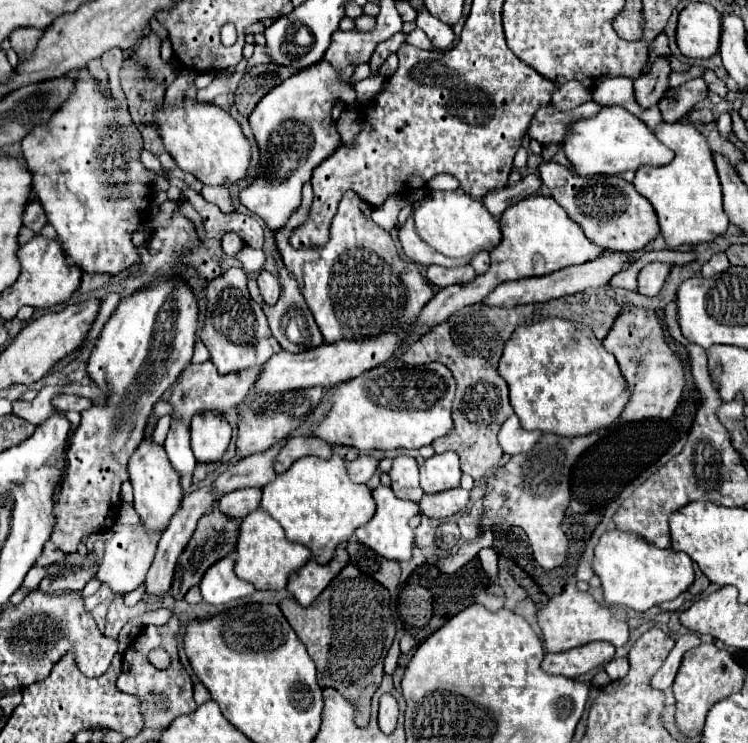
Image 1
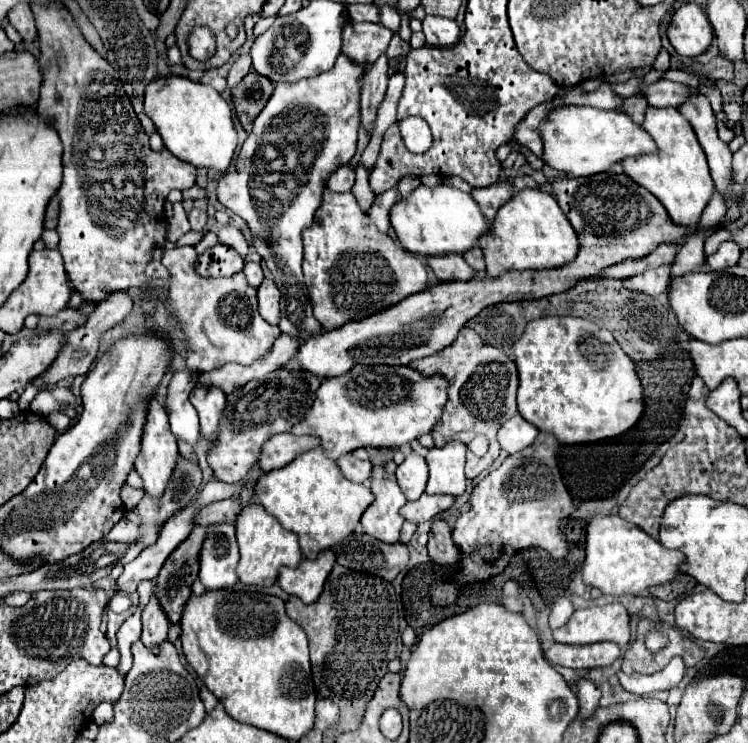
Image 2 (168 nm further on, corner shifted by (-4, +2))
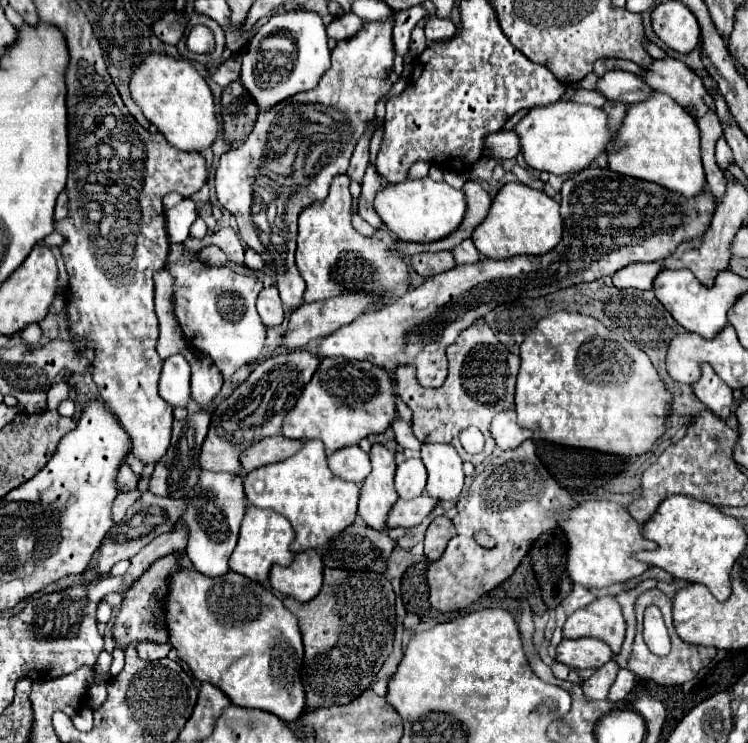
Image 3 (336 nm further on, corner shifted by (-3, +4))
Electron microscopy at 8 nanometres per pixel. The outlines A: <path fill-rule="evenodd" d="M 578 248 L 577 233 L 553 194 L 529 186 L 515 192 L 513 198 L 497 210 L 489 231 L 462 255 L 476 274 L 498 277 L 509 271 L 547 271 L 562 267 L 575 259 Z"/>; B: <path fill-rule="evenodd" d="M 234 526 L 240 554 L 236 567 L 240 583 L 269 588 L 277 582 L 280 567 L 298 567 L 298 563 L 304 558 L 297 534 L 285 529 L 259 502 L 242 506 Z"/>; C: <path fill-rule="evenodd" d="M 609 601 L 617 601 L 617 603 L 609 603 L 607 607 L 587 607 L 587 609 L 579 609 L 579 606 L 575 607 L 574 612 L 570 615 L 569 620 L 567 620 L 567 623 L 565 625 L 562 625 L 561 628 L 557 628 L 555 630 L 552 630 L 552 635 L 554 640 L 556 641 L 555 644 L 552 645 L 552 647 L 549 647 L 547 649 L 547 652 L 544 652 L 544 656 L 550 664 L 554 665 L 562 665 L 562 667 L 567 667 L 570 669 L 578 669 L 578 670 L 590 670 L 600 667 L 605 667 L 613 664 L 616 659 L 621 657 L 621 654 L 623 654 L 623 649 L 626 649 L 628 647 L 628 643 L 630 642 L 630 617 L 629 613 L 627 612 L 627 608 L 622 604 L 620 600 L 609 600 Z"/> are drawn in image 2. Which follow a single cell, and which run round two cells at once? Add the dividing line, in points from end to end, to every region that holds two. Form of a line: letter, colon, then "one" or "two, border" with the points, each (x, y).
A: two, border (478, 244), (484, 258), (486, 273)
B: one
C: two, border (556, 642), (587, 644), (598, 641), (612, 641), (622, 649)

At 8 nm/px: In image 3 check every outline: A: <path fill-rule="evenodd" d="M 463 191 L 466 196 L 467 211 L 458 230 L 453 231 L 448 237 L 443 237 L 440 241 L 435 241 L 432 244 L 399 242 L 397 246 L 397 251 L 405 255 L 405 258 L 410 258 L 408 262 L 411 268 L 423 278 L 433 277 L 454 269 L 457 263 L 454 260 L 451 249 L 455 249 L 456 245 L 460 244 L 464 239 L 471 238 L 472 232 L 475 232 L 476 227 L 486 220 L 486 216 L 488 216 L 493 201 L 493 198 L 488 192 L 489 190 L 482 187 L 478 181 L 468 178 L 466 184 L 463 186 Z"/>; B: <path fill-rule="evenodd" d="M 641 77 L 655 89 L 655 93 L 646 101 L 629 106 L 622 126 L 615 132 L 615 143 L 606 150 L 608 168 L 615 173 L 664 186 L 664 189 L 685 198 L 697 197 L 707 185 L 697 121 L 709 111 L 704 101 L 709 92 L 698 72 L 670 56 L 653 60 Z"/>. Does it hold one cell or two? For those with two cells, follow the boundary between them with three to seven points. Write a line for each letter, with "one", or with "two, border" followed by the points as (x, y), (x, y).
A: two, border (450, 250), (422, 251), (417, 252), (410, 258)
B: two, border (655, 91), (658, 90), (671, 96), (696, 121)

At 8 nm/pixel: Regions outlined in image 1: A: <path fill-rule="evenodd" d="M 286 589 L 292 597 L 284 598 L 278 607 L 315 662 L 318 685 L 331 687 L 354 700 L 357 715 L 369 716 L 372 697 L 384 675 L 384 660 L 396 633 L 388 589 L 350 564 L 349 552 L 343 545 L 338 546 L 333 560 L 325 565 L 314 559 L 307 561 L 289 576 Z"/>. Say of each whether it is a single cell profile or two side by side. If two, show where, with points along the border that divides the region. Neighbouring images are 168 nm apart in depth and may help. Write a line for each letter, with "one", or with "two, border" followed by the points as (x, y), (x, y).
A: two, border (349, 564), (308, 605), (301, 605), (292, 595)

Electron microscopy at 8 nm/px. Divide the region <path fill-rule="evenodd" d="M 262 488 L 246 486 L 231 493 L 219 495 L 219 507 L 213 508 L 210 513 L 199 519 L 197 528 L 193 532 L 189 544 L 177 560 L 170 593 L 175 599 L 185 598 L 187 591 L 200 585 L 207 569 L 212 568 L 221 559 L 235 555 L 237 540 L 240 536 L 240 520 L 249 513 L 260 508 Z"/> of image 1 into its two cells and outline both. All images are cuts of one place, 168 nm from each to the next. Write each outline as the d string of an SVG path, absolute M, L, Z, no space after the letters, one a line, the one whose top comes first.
M246 486L219 495L219 508L231 518L243 520L249 513L260 508L261 498L262 488Z
M219 507L213 508L210 513L202 516L191 536L189 544L186 545L179 560L177 560L173 582L170 587L172 597L178 600L185 598L190 588L200 585L200 581L203 579L207 569L216 565L217 561L227 556L235 555L239 536L240 519L229 517L229 514L220 510Z

